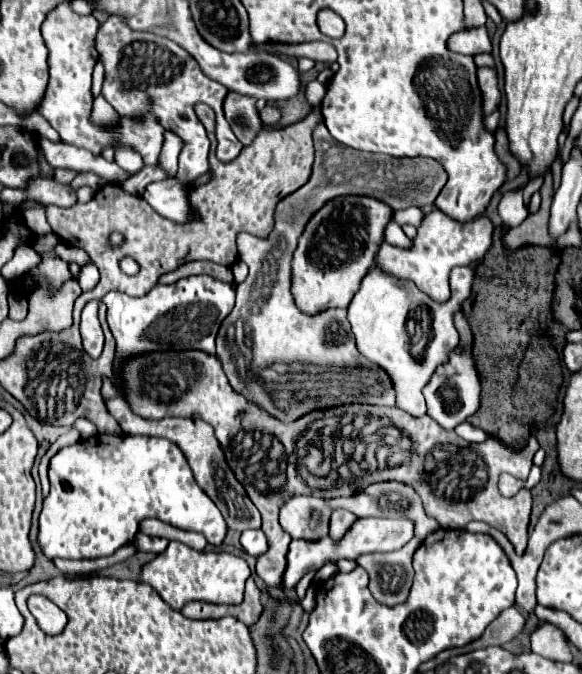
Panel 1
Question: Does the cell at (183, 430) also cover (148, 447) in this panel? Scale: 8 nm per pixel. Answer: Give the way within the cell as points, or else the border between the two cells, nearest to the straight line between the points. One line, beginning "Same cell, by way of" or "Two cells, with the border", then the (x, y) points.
Two cells, with the border (123, 434), (152, 435), (153, 437), (171, 440), (176, 446), (179, 446), (192, 469), (198, 486), (207, 495), (212, 497), (215, 504)

